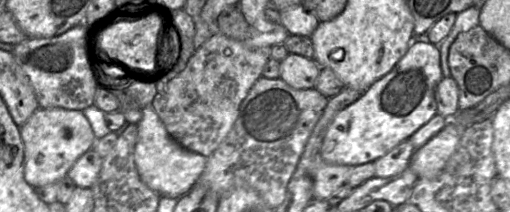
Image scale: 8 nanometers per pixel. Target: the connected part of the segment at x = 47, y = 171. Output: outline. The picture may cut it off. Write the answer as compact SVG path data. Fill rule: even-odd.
M39 107L20 127L24 143L24 178L33 188L56 183L67 175L76 160L93 148L96 137L80 110Z

